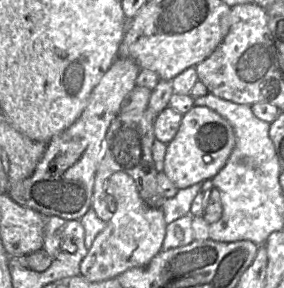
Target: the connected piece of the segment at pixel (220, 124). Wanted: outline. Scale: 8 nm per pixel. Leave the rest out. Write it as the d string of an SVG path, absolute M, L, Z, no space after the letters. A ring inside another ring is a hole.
M193 105L183 114L176 135L167 143L162 172L178 189L203 183L226 165L235 144L233 127L225 118L210 108Z

